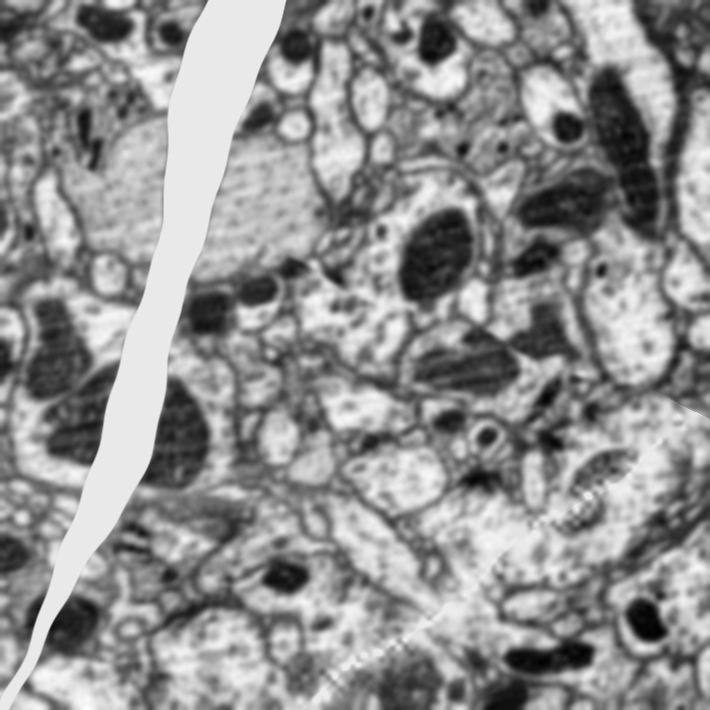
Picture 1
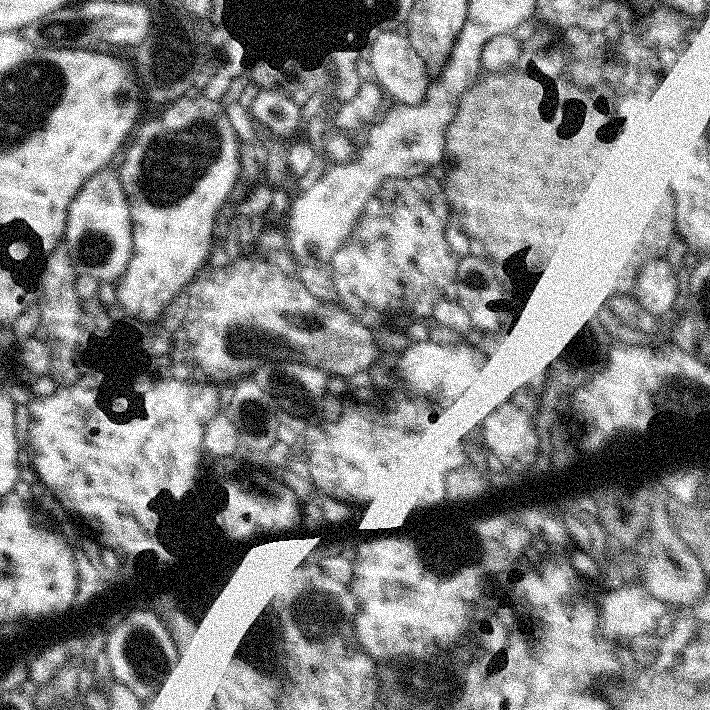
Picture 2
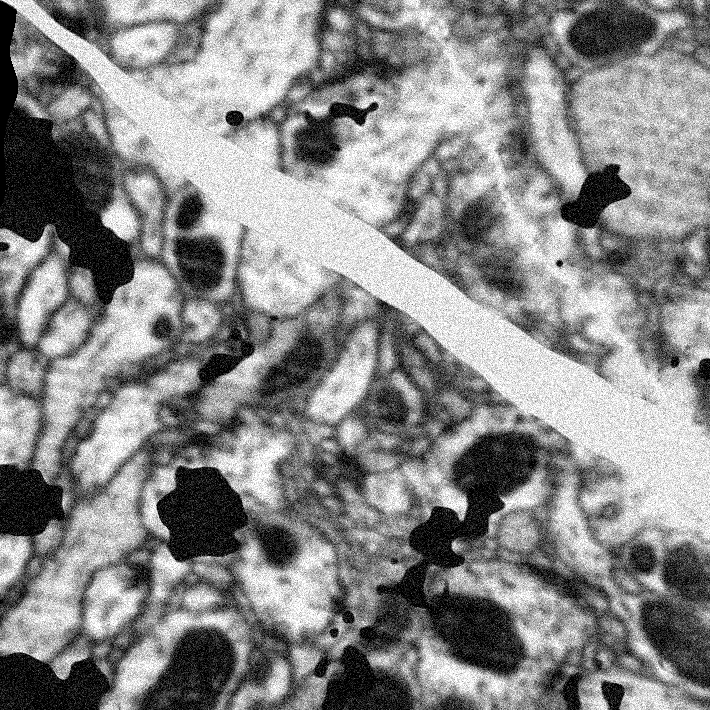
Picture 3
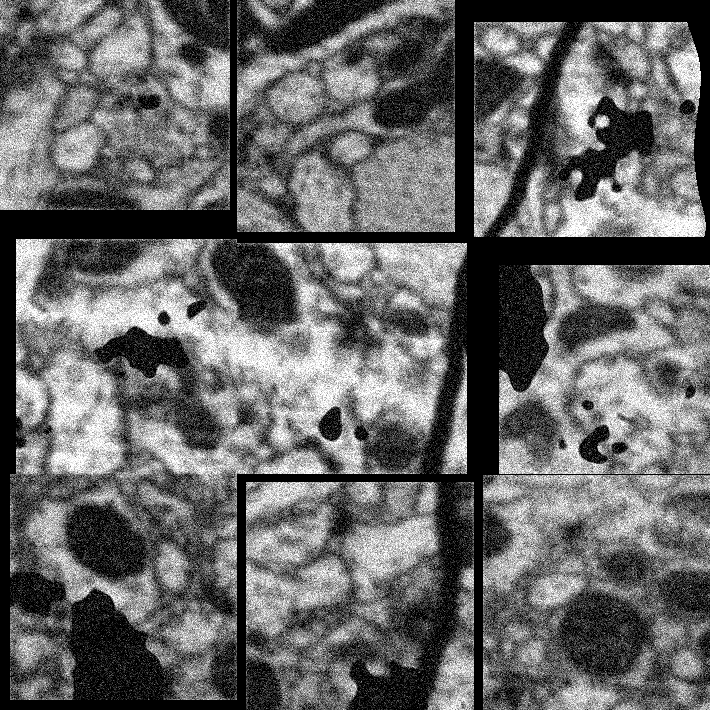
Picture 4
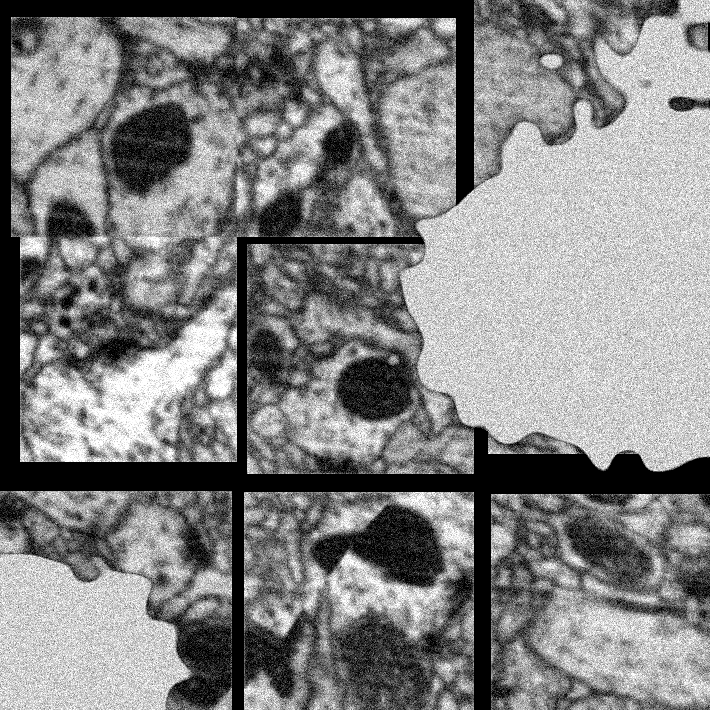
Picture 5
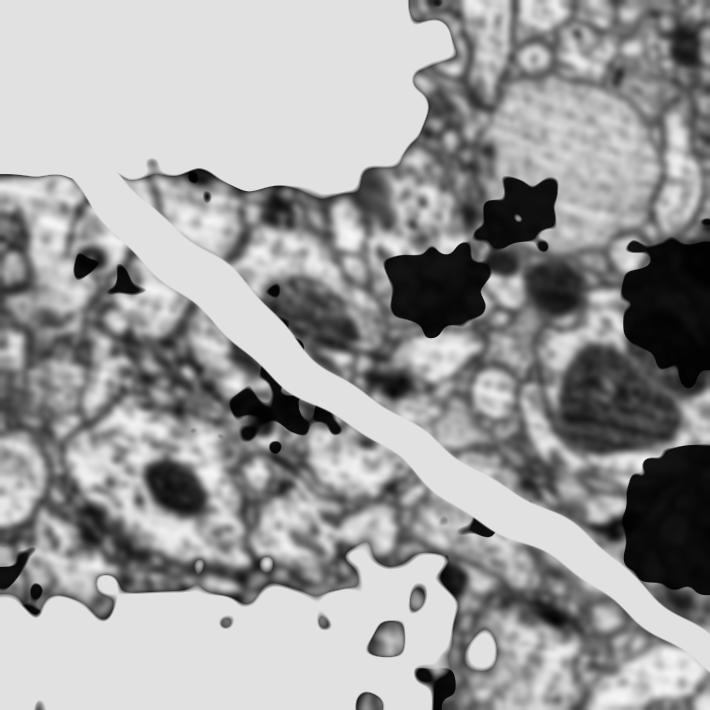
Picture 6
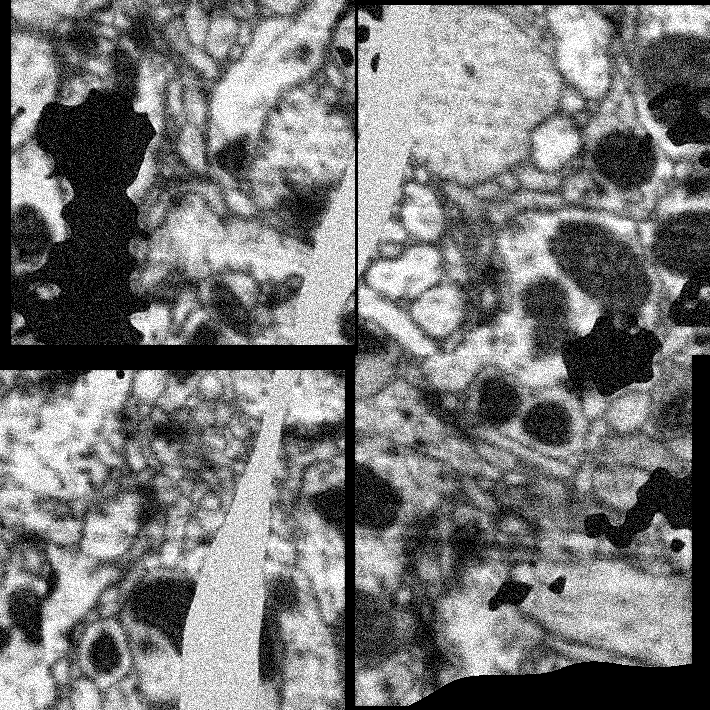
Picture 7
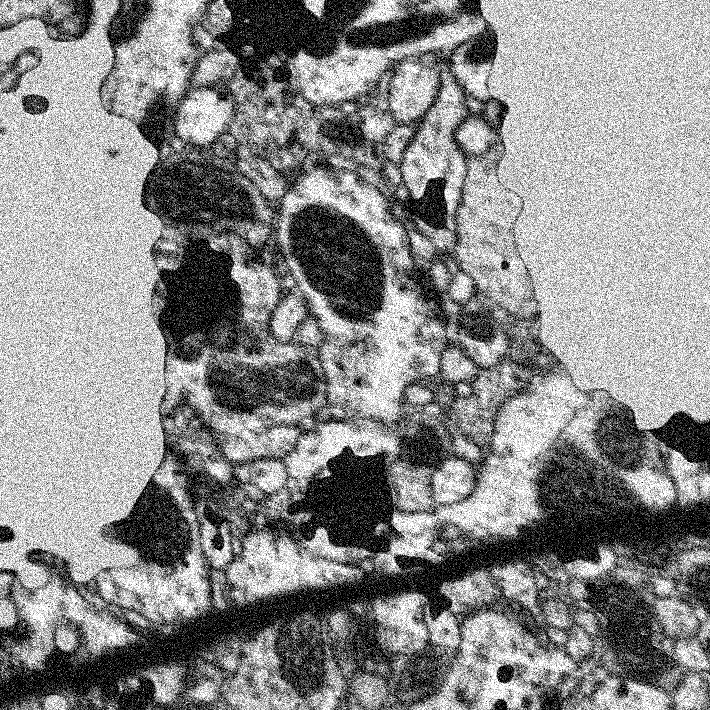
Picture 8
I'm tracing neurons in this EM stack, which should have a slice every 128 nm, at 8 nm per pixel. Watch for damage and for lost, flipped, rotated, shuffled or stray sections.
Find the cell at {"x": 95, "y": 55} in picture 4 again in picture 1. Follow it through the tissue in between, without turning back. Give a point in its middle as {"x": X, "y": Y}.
{"x": 481, "y": 19}

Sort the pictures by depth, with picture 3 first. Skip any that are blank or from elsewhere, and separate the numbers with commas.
3, 5, 7, 2, 6, 1, 8, 4

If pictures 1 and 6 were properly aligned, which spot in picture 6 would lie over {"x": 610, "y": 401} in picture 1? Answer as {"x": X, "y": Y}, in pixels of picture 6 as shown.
{"x": 169, "y": 410}

